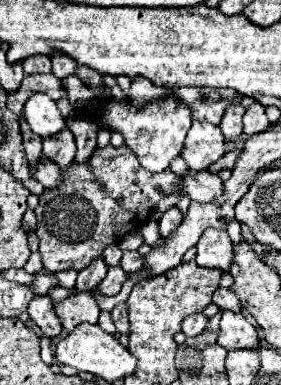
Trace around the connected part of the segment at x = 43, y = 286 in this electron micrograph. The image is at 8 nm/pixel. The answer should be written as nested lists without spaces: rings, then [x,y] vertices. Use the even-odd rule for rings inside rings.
[[[38,273],[32,287],[34,287],[34,291],[38,291],[40,295],[46,295],[46,293],[50,293],[50,289],[54,289],[54,287],[58,287],[58,285],[60,285],[60,283],[58,283],[56,275],[50,275],[50,273]]]

